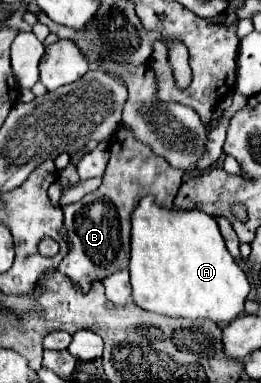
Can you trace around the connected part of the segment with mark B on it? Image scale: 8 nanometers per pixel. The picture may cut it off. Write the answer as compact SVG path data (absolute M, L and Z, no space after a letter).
M119 128L111 138L111 160L107 164L103 184L95 192L83 196L79 202L63 206L71 248L57 270L87 290L91 288L93 280L103 280L111 272L127 268L131 230L129 216L135 210L135 204L143 196L153 194L159 206L171 208L183 176L185 170L173 168L163 156L155 154L151 148L147 148L147 144L139 142L129 128Z

